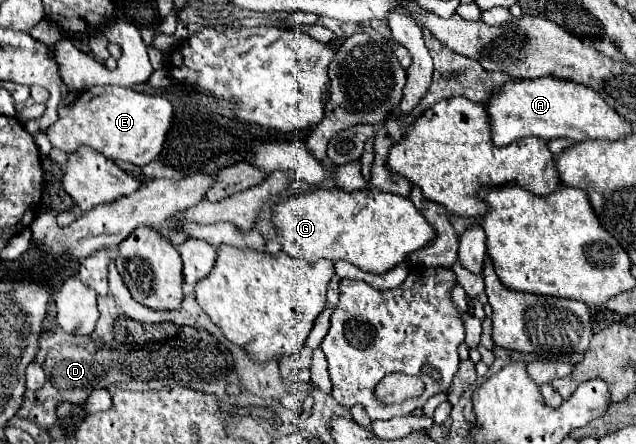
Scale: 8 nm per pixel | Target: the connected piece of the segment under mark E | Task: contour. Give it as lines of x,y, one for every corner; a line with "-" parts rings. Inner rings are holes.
93,86
71,106
59,106
57,112
57,122
47,128
47,138
55,148
73,154
81,146
89,146
111,160
121,158
143,166
159,156
171,126
173,108
163,96
149,96
123,86

